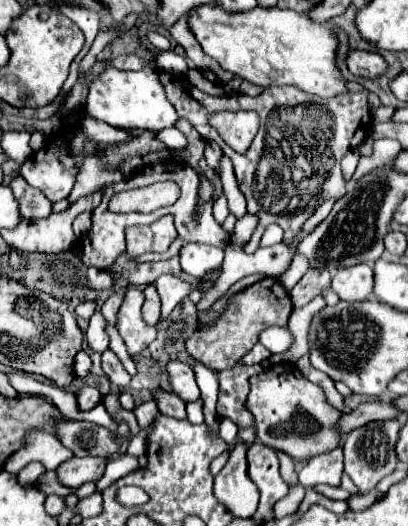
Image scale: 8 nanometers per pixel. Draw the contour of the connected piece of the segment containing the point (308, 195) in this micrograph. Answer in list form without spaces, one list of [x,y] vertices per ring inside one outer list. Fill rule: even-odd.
[[[160,72],[168,100],[174,104],[176,112],[182,118],[188,118],[192,126],[200,132],[204,140],[214,140],[224,156],[234,164],[234,174],[242,194],[248,200],[248,212],[260,218],[250,242],[244,246],[246,254],[254,254],[260,246],[260,238],[268,224],[278,224],[284,228],[284,240],[302,228],[306,218],[314,208],[326,198],[344,196],[344,178],[340,170],[340,160],[346,152],[358,146],[370,130],[370,112],[368,112],[368,90],[358,94],[340,94],[334,98],[320,98],[308,94],[298,86],[272,86],[266,88],[260,96],[246,96],[242,92],[232,92],[230,96],[206,96],[194,88],[186,78],[176,74]],[[276,108],[286,110],[288,114],[270,114]],[[238,110],[256,110],[260,114],[260,130],[252,140],[248,152],[234,152],[210,126],[210,116],[216,112],[238,112]],[[268,118],[268,122],[266,122]],[[264,122],[266,122],[266,144],[264,144]]]

